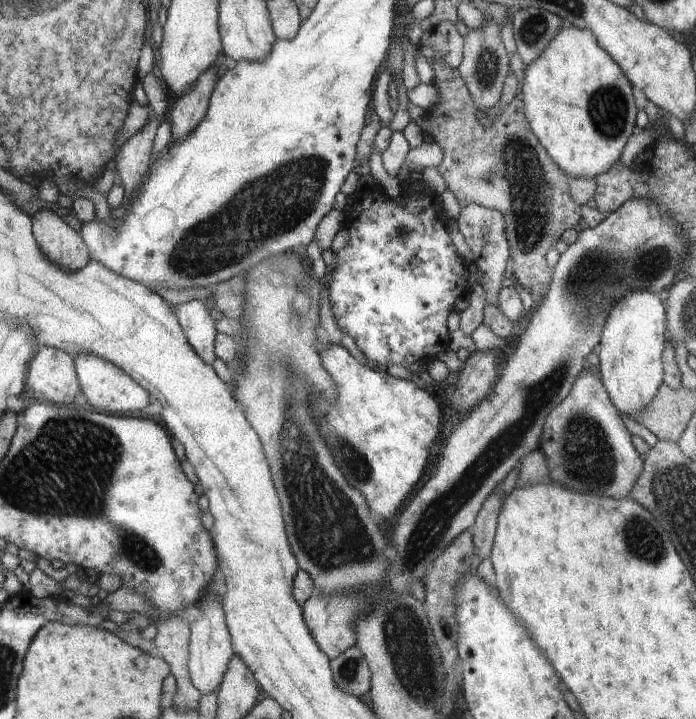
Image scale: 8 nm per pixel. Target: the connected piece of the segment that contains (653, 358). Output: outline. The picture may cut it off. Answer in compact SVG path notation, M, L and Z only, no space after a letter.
M635 289L616 299L604 322L600 338L600 365L596 373L620 414L638 418L652 402L658 387L664 383L663 352L668 339L663 297L647 289Z

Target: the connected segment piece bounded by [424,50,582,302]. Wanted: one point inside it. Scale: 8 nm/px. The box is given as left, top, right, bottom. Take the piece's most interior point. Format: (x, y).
(503, 167)

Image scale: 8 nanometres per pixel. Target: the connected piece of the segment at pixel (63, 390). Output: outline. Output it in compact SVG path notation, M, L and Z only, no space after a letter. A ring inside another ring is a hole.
M39 347L29 364L26 384L39 398L56 404L74 404L80 392L73 356L56 348Z

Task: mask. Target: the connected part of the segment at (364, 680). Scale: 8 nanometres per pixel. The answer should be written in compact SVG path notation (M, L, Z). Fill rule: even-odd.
M356 646L342 652L336 660L330 661L334 684L356 698L368 694L370 690L370 669L364 655Z

